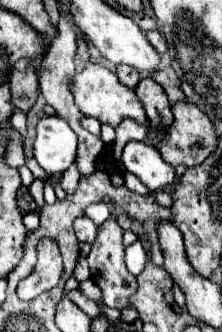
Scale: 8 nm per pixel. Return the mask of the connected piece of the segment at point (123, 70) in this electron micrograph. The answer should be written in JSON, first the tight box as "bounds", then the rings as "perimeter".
{"bounds":[116,64,140,88],"perimeter":[[[126,64],[116,66],[116,76],[118,76],[118,80],[120,80],[122,84],[126,84],[128,88],[136,88],[136,84],[140,82],[138,74],[134,74],[134,70],[130,70],[130,66],[126,66]]]}

